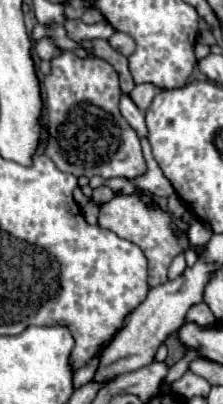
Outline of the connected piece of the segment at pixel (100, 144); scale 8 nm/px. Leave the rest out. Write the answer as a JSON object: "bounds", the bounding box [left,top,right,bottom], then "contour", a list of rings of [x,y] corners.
{"bounds":[42,52,146,178],"contour":[[[62,52],[50,60],[50,74],[42,80],[48,116],[46,156],[58,170],[74,176],[136,178],[146,172],[140,140],[118,110],[120,86],[116,70],[100,58],[78,58]]]}

